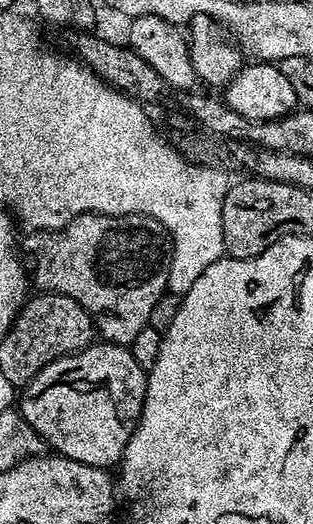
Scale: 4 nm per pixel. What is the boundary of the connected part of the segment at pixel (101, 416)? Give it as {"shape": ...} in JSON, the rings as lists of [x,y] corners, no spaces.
{"shape":[[[94,342],[80,352],[70,352],[43,366],[43,370],[39,370],[39,374],[35,374],[35,378],[20,389],[19,411],[31,430],[35,430],[35,434],[41,436],[48,447],[50,444],[56,455],[83,462],[87,466],[108,469],[109,464],[116,465],[120,461],[133,433],[134,423],[141,416],[146,375],[146,369],[135,362],[132,351],[126,345]]]}

